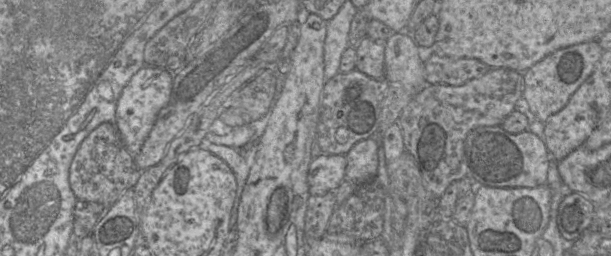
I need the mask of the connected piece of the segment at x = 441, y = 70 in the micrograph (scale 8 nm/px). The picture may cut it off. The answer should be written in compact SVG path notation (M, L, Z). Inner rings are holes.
M433 53L425 61L425 79L428 84L460 86L490 70L491 67L474 58L449 58Z

